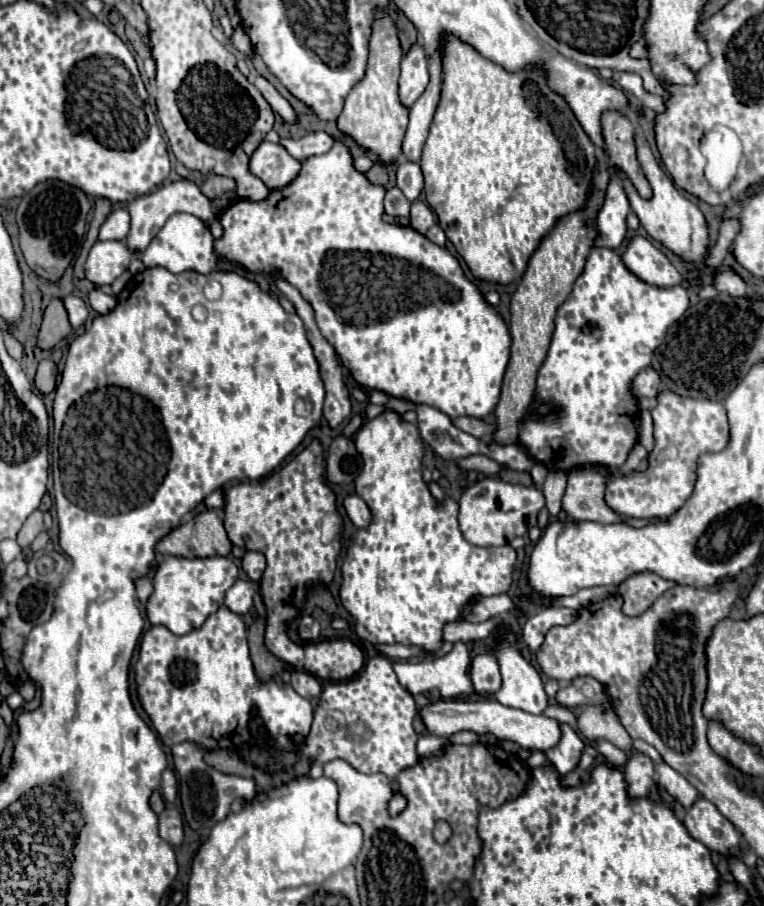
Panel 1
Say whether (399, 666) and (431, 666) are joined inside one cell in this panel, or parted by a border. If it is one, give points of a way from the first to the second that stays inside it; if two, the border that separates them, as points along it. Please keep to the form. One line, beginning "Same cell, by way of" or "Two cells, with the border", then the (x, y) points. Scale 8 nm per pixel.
Same cell, by way of (401, 668)

